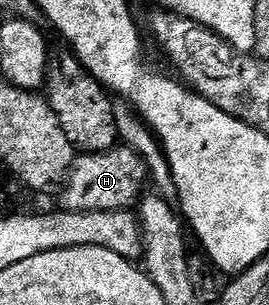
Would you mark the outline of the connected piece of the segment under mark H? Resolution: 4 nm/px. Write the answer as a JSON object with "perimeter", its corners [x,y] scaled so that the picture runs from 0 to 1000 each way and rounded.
{"perimeter":[[[431,479],[375,505],[283,508],[279,538],[264,548],[264,574],[249,580],[245,603],[227,620],[234,643],[230,679],[253,695],[335,695],[379,685],[468,685],[502,639],[520,639],[517,613],[546,590],[546,538],[487,485]]]}

